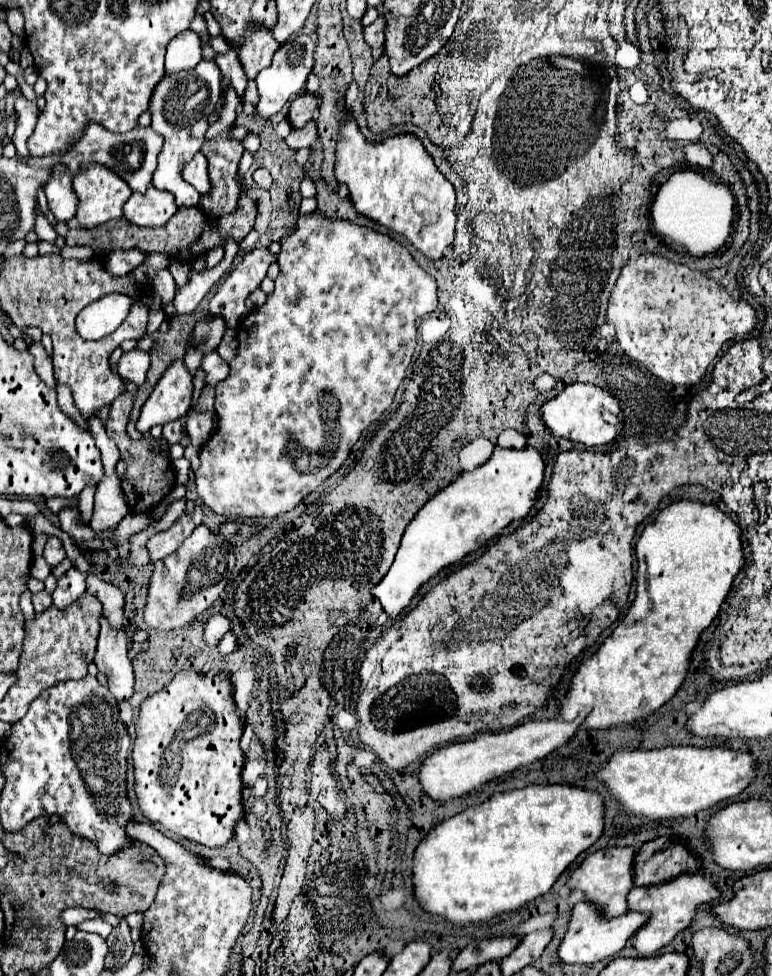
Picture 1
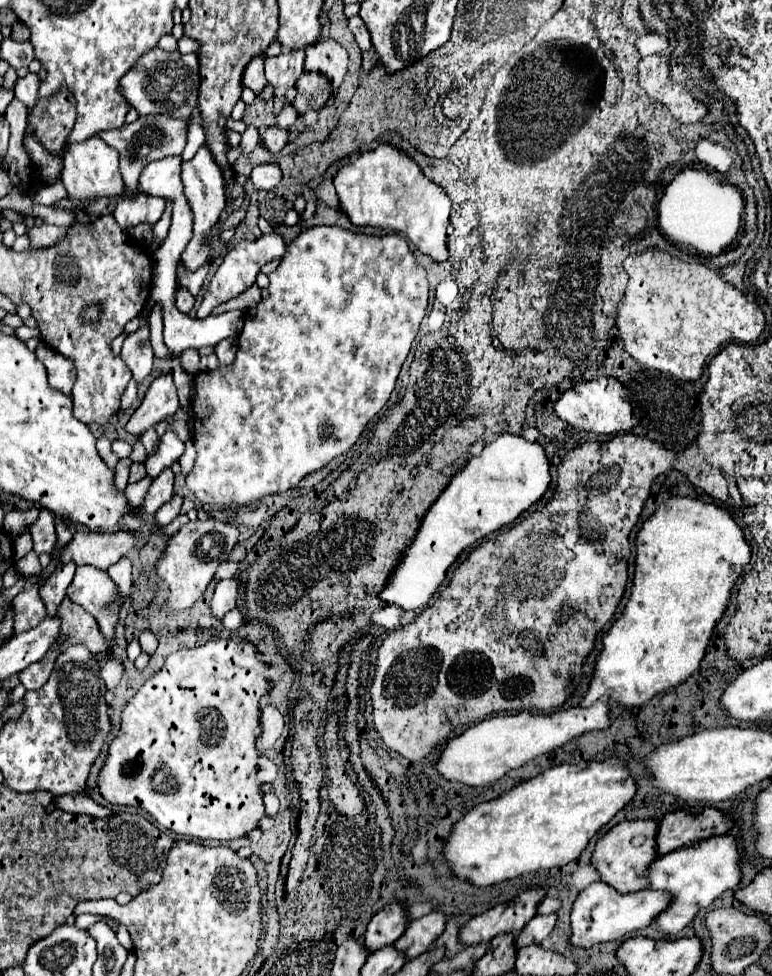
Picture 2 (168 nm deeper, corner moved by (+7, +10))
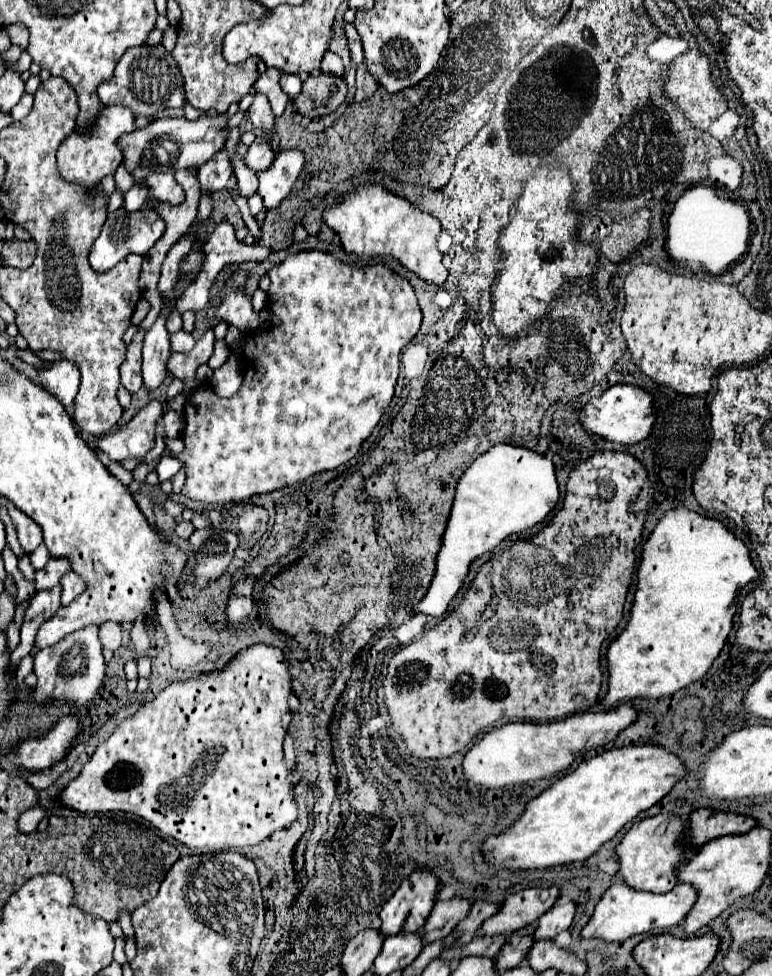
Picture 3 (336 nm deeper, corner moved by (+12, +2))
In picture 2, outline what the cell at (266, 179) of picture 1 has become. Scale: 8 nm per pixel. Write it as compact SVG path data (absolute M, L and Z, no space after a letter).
M260 164L252 170L250 174L252 178L252 184L256 190L264 190L264 192L270 192L274 190L280 180L282 180L282 170L278 164Z

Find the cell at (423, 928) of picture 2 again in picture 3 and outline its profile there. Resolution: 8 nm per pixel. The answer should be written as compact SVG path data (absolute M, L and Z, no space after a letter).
M451 898L447 902L437 902L427 922L421 928L423 944L431 944L451 934L455 924L463 920L465 914L469 912L469 906L471 906L471 900L465 900L465 898Z

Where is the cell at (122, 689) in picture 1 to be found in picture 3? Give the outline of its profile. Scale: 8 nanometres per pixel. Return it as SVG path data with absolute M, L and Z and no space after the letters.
M67 572L63 578L61 578L61 586L63 586L63 592L61 592L61 604L67 606L71 604L81 592L87 590L87 584L81 576L77 576L75 572Z

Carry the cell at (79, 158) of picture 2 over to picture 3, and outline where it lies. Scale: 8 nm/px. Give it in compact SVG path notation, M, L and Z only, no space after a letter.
M103 106L101 110L101 120L97 122L97 136L81 136L81 132L73 132L57 152L57 168L59 174L69 180L79 184L85 190L93 190L105 176L111 176L117 166L121 164L123 156L121 150L117 148L117 138L125 132L135 130L135 116L129 112L125 106Z

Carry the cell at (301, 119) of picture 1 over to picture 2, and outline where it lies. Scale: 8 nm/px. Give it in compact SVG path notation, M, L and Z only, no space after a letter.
M304 72L296 82L298 96L294 108L304 114L308 110L320 110L332 96L332 82L318 72Z

